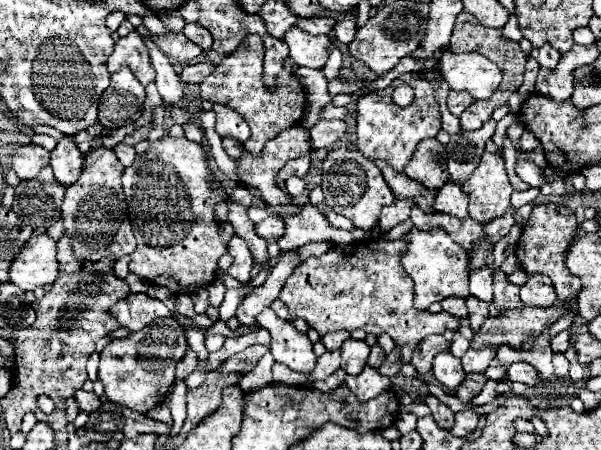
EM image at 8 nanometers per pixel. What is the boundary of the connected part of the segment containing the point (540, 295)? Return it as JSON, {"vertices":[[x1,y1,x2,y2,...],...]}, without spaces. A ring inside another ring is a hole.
{"vertices":[[544,275,528,277,526,285,520,289,520,299,528,307,552,307,556,301,556,291,552,291,552,283]]}

